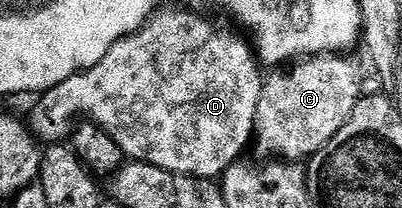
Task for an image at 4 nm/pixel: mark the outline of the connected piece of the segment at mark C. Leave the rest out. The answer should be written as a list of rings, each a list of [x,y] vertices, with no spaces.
[[[341,53],[327,55],[311,55],[300,61],[290,62],[280,69],[273,69],[264,76],[259,93],[259,105],[255,105],[255,125],[252,142],[257,143],[257,151],[265,161],[305,161],[308,160],[351,117],[357,102],[363,97],[361,91],[361,71],[355,64]]]

